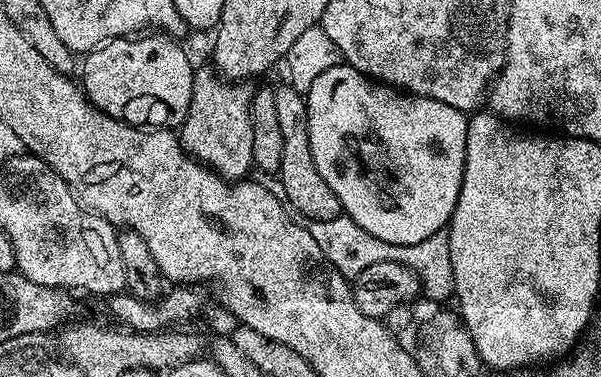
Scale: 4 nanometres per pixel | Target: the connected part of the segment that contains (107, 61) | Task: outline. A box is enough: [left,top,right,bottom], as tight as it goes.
[81,32,193,127]

